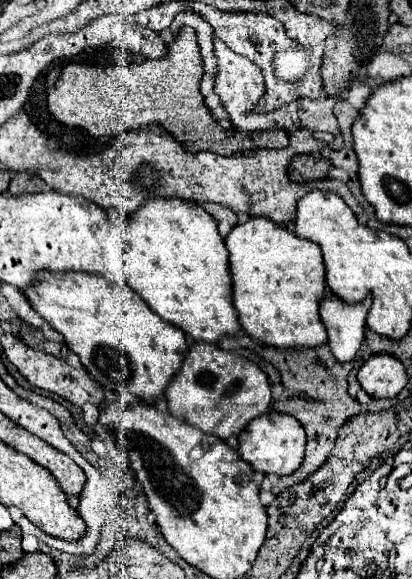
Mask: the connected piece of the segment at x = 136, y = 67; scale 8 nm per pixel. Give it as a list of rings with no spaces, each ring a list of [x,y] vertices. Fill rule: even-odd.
[[[180,28],[180,32],[174,36],[170,44],[166,44],[166,56],[160,60],[146,58],[142,64],[130,64],[130,66],[94,66],[84,62],[68,62],[62,70],[62,76],[48,92],[48,110],[50,114],[64,122],[66,126],[80,126],[84,128],[92,138],[98,136],[120,136],[122,132],[128,132],[132,128],[146,128],[148,124],[158,124],[166,128],[176,140],[184,142],[188,146],[188,152],[216,152],[220,156],[232,156],[238,152],[250,152],[258,148],[284,148],[288,146],[288,134],[282,128],[276,130],[264,130],[264,132],[238,132],[230,128],[228,132],[222,128],[222,124],[210,114],[208,106],[204,104],[204,98],[200,94],[200,78],[204,74],[200,50],[196,44],[196,34],[192,28]]]

